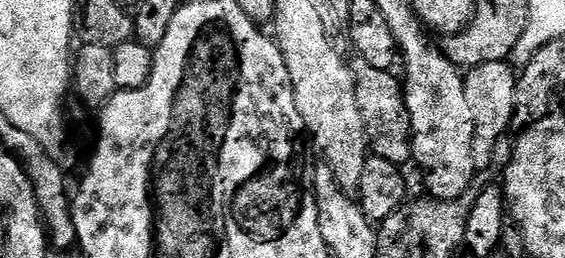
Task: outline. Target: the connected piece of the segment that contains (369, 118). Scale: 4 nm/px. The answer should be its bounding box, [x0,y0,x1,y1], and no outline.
[355,68,412,163]

